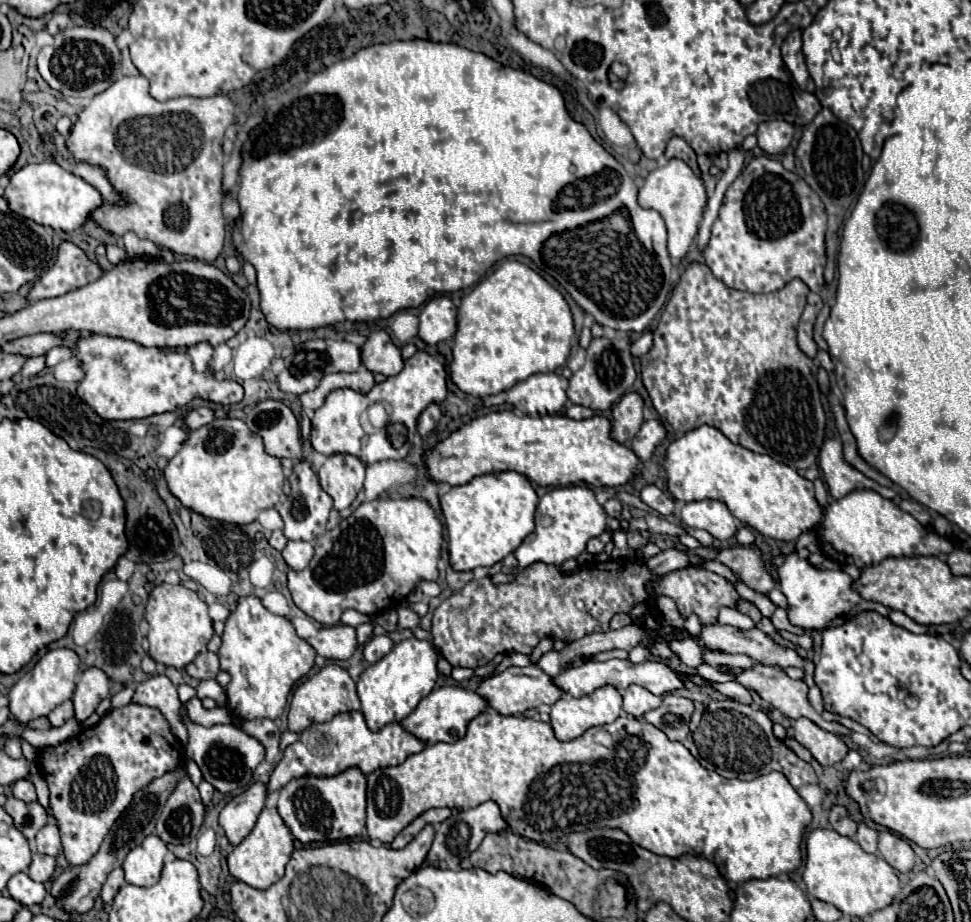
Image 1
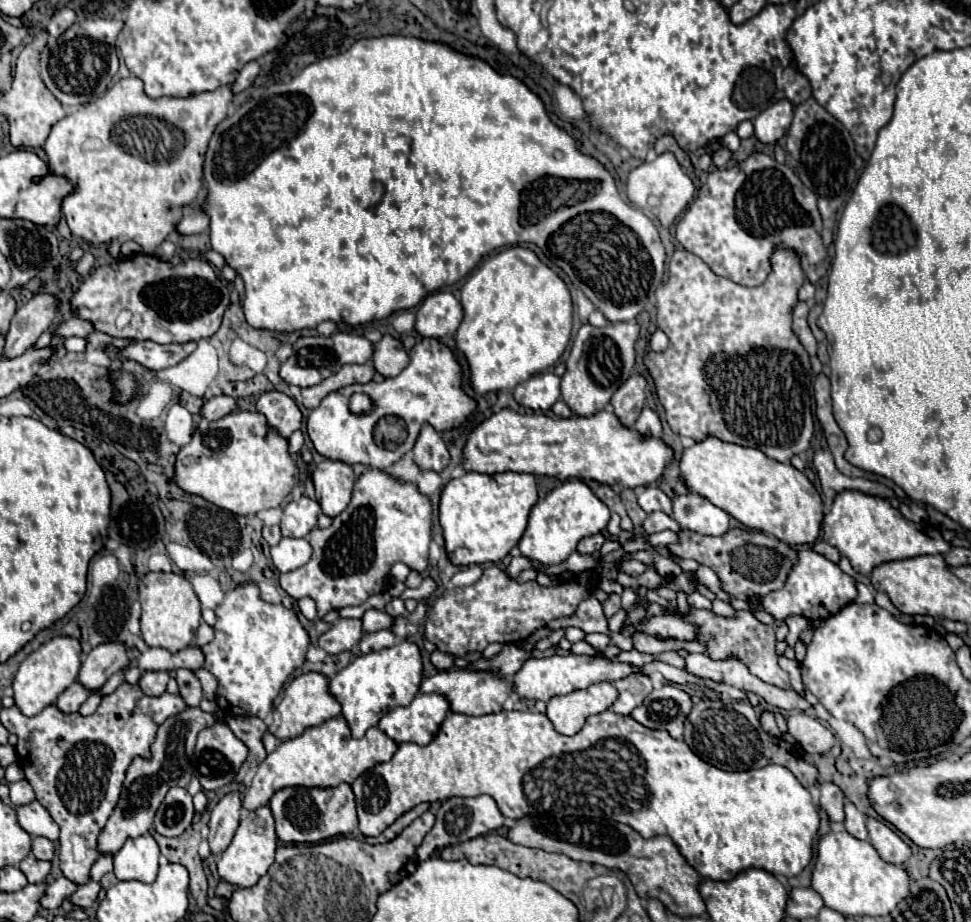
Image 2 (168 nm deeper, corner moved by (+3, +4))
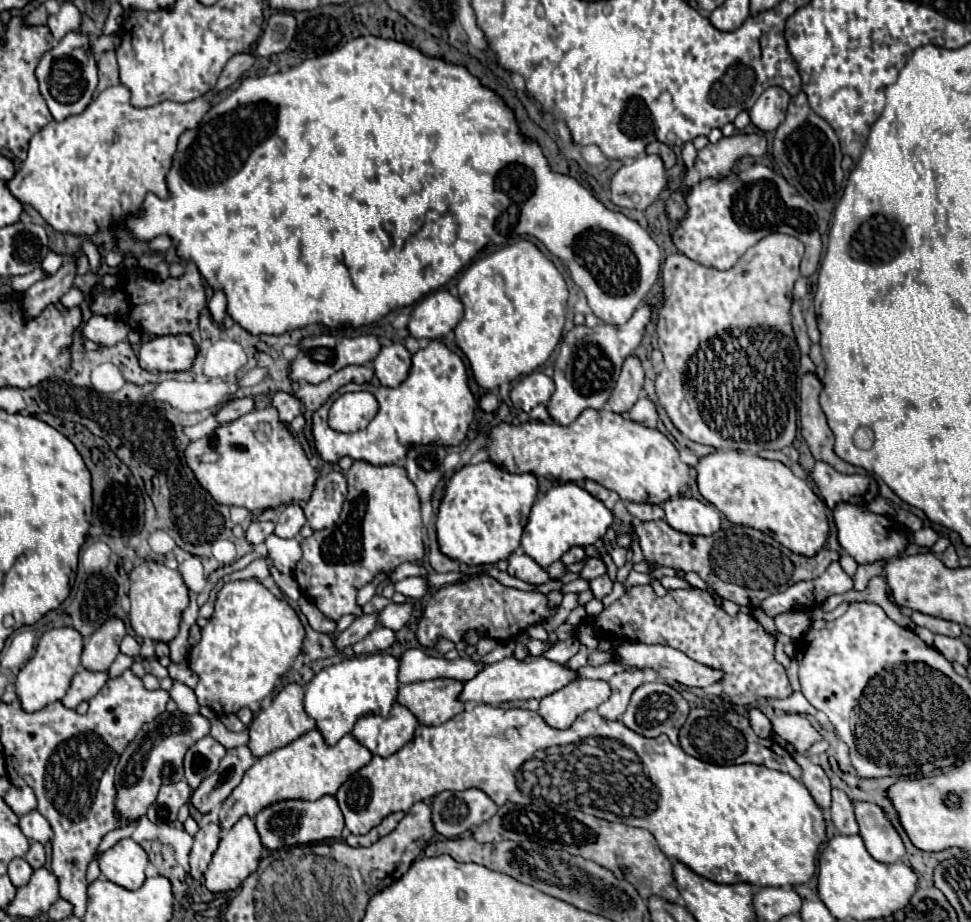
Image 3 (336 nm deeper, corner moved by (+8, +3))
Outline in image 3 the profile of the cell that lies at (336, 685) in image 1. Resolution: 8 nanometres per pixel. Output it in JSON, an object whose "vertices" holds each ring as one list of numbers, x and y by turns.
{"vertices":[[289,683,289,685,285,685,285,687,277,693,277,697,275,697,273,703,267,707,267,711,261,709,261,711,255,715,255,719,253,719,251,727,249,727,249,735,251,735,251,739,249,739,249,749,251,749,253,755,257,755,257,757,267,755,267,753,271,753,271,751,275,751,275,749,279,749,279,747,285,747,285,745,291,743,291,741,299,739,303,733,315,729,315,719,305,713,303,697,305,697,303,685,299,685,299,683]]}

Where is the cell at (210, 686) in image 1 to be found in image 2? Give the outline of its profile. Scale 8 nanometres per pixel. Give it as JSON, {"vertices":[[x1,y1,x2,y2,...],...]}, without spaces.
{"vertices":[[176,670,176,682,178,682,178,690,182,700,188,706,198,706,202,700,202,686,198,682,198,678,192,674,192,670]]}

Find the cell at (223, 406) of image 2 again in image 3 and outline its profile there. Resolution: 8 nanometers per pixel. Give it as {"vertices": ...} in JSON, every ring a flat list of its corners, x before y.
{"vertices":[[243,397,243,399,231,399,231,401,227,401,223,407,219,407,219,409,213,413,213,417,215,417,219,423,227,423,227,421,235,421,237,417,241,417,241,415,253,411,253,409,255,409,255,403,253,403,251,399,247,399,247,397]]}

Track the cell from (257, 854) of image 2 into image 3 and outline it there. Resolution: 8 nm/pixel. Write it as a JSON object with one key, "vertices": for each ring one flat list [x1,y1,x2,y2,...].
{"vertices":[[241,817,231,829,221,831,219,847,213,853,213,861,209,863,209,869,205,871,205,887,211,893,225,893,239,889,241,883,257,869,261,851,263,851,263,843,255,829,255,819]]}

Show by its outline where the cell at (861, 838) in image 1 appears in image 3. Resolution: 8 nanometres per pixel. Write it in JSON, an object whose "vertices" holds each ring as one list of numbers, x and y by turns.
{"vertices":[[833,789,833,805,831,805,831,821,841,835,859,835,859,825,855,821,855,809,849,797]]}

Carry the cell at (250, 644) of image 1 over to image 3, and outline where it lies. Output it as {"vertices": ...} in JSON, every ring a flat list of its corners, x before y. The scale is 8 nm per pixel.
{"vertices":[[255,579,225,583,217,593,215,613,201,629,201,641,189,651,189,667,199,675,195,695,199,705,207,705,219,717,247,707,259,713,261,701,273,693,279,677,301,653,305,629,295,609,277,599]]}

